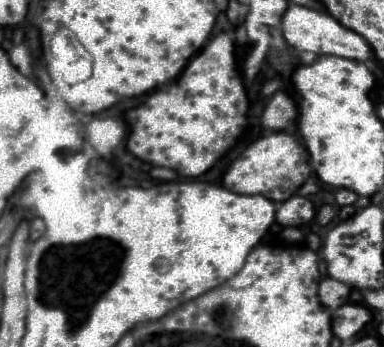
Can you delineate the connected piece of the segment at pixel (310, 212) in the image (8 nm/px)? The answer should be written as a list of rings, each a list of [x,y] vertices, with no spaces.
[[[293,196],[279,204],[277,208],[277,224],[281,226],[303,226],[311,222],[315,216],[313,202],[303,196]]]

